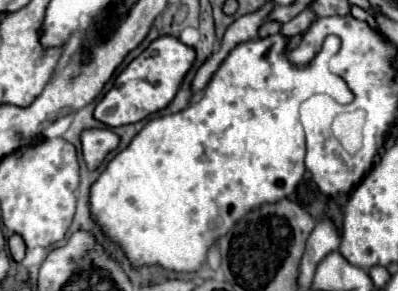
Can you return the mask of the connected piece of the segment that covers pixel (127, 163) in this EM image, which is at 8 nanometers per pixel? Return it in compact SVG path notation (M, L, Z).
M275 34L275 36L267 36L267 38L255 38L255 40L247 40L237 44L229 56L221 62L221 66L217 68L217 72L213 74L213 78L209 80L209 84L203 90L203 98L177 112L177 114L169 114L169 116L161 116L161 118L153 118L129 144L129 148L125 148L123 152L119 152L105 168L105 172L99 176L99 180L93 184L91 188L91 212L95 222L115 240L119 242L129 260L133 262L133 266L145 266L145 264L161 264L167 270L175 270L175 272L195 272L207 258L207 250L211 244L215 244L219 240L219 236L223 236L223 232L227 232L227 228L231 228L231 224L235 224L235 220L239 220L239 216L243 216L243 212L247 212L247 208L255 208L255 204L265 204L271 200L283 200L287 198L295 186L299 184L299 180L305 174L305 136L303 136L303 126L299 122L299 104L309 98L311 94L333 94L333 98L339 104L349 104L353 100L353 92L347 88L345 80L331 74L327 64L329 58L333 54L337 54L337 50L341 48L341 40L337 36L327 36L321 50L317 52L317 56L309 62L309 66L297 68L287 60L287 48L289 38L283 34Z

